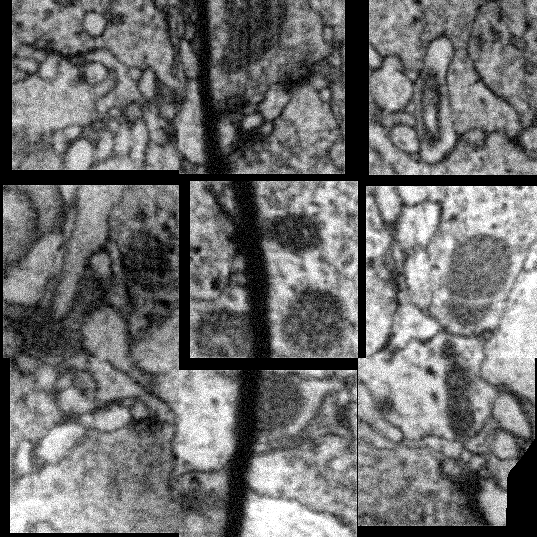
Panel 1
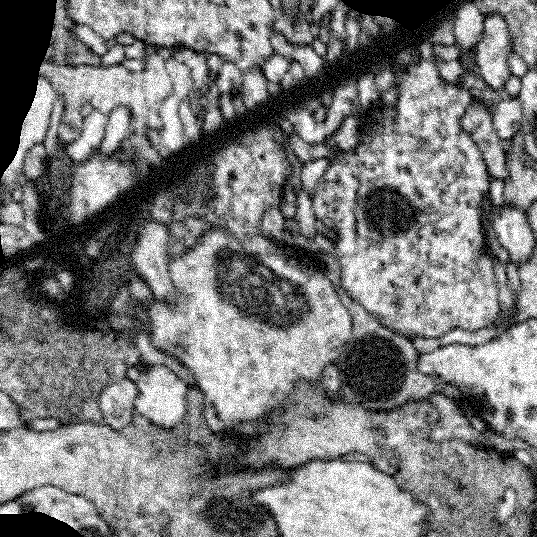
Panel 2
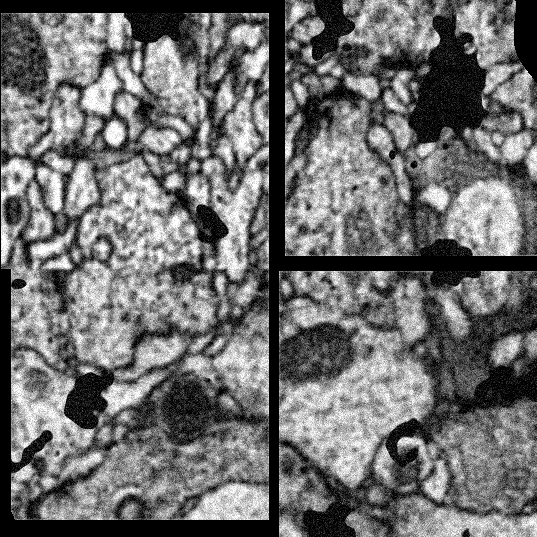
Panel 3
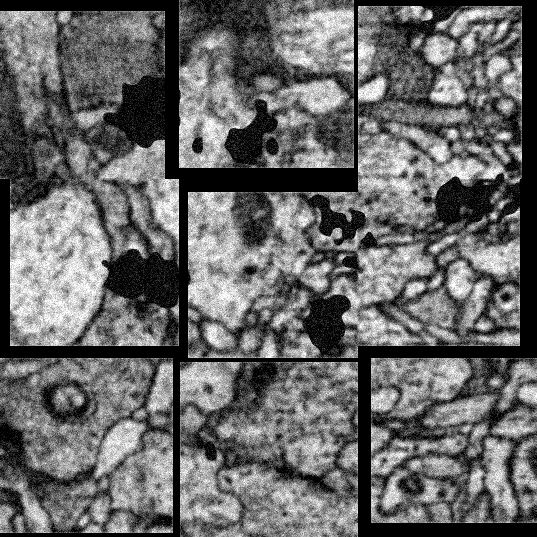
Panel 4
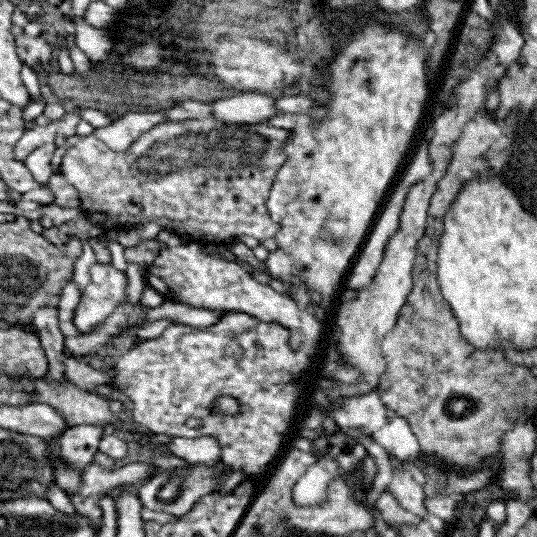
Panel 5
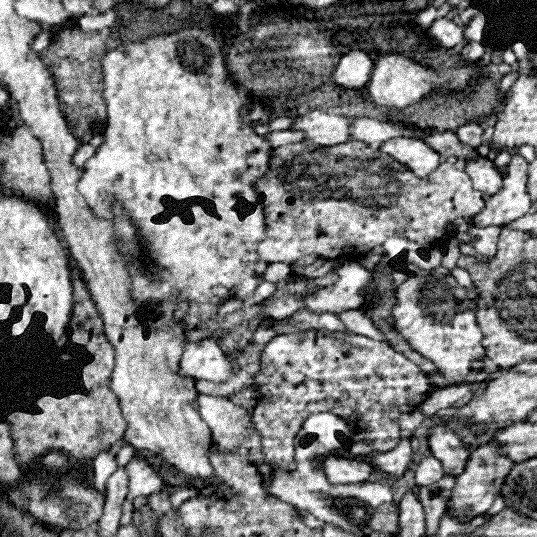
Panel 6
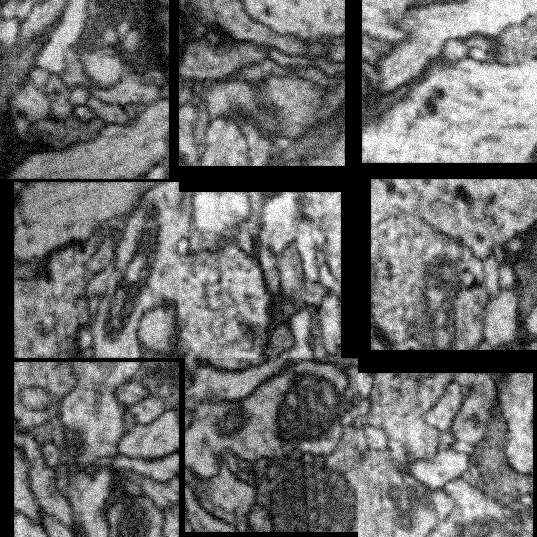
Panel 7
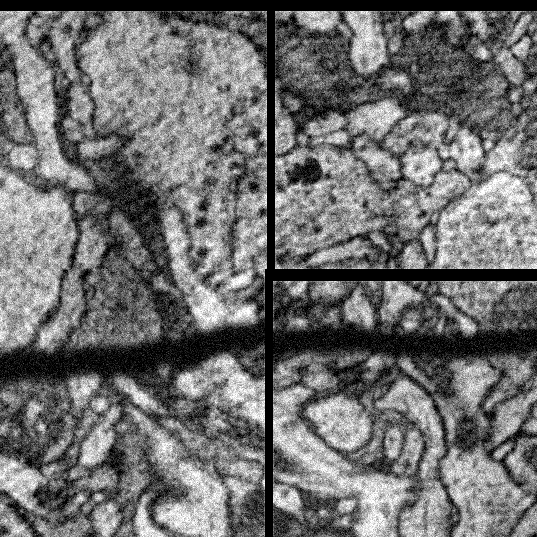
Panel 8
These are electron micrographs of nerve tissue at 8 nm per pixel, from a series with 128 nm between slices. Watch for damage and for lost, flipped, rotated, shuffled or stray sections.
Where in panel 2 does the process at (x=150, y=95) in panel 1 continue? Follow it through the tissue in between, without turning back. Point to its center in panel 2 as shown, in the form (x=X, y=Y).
(x=223, y=162)

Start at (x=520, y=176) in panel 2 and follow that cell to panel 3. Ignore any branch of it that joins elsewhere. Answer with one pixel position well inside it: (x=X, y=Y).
(x=41, y=226)

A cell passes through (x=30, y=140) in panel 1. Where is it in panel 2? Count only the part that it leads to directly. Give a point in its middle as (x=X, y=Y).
(x=140, y=94)

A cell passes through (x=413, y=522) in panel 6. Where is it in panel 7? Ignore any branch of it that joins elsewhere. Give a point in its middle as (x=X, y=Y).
(x=126, y=396)

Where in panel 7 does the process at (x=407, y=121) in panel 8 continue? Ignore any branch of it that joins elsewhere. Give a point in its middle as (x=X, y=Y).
(x=472, y=422)

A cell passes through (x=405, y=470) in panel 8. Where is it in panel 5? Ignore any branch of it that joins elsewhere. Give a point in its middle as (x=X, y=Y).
(x=110, y=446)

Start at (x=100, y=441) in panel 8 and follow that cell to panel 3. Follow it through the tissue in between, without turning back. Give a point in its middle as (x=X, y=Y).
(x=231, y=211)

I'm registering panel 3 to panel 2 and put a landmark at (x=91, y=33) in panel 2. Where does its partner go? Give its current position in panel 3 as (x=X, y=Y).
(x=502, y=71)

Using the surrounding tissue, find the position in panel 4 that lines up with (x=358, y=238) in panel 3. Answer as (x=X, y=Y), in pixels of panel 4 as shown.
(x=335, y=162)

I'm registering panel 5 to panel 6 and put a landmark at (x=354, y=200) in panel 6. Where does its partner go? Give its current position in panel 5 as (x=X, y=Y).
(x=180, y=172)

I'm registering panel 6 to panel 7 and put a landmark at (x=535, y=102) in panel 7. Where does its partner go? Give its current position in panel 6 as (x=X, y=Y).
(x=145, y=73)

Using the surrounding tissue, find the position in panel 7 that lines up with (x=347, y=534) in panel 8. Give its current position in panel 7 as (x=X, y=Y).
(x=65, y=351)

